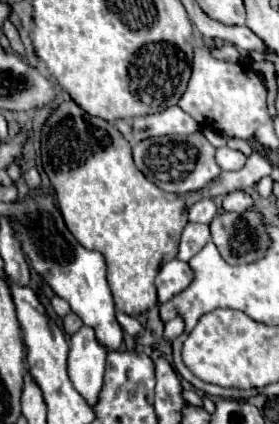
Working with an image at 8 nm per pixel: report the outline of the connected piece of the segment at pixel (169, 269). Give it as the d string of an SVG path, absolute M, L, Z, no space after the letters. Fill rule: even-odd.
M170 260L166 262L158 276L156 276L156 288L158 288L158 302L164 304L178 292L186 290L188 284L192 282L192 270L186 262L180 260Z

